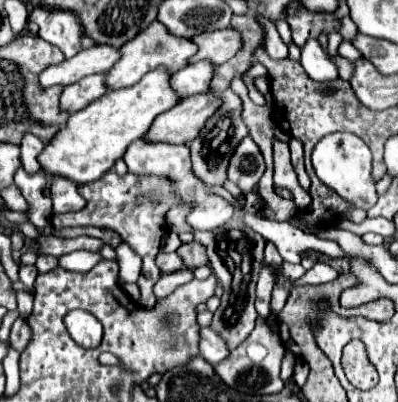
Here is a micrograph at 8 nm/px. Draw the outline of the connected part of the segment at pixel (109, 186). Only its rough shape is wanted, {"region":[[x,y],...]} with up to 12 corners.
{"region":[[106,171],[78,185],[60,227],[116,231],[144,261],[140,305],[152,309],[154,257],[180,201],[166,177]]}

